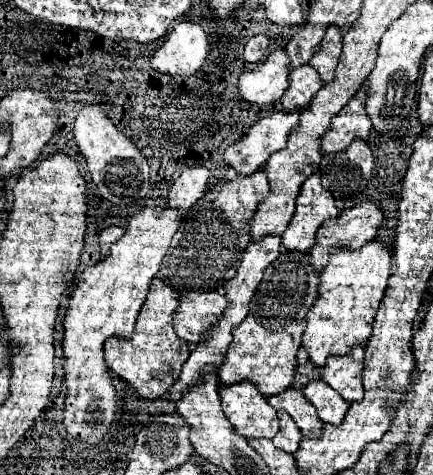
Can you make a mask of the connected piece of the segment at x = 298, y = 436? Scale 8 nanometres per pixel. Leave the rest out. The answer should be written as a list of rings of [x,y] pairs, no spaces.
[[[277,411],[277,415],[279,415],[281,429],[273,437],[273,443],[275,443],[275,447],[279,447],[287,453],[295,453],[297,447],[299,447],[299,441],[303,439],[303,433],[299,431],[299,427],[291,419],[291,415],[287,415],[287,411]]]

